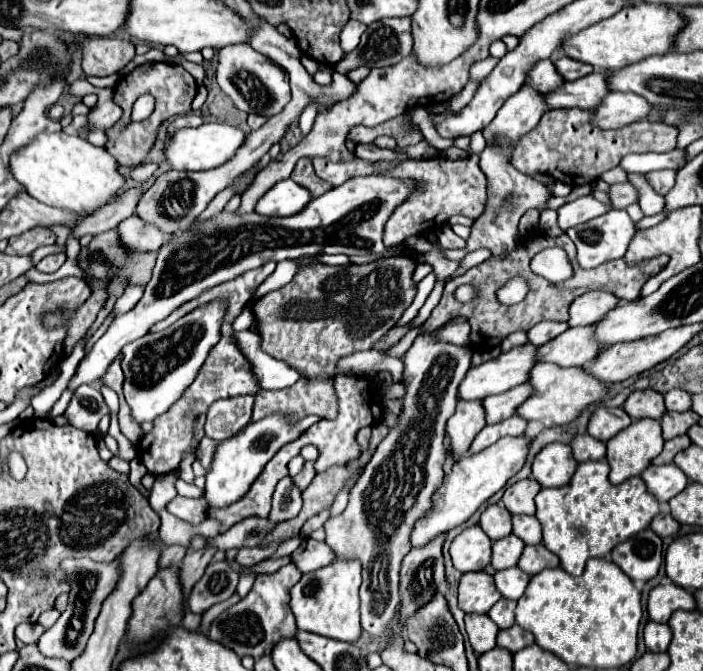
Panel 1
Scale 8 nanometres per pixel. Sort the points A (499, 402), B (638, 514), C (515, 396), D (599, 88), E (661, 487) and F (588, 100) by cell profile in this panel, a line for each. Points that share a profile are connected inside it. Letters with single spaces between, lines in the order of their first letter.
A C
B
D F
E

